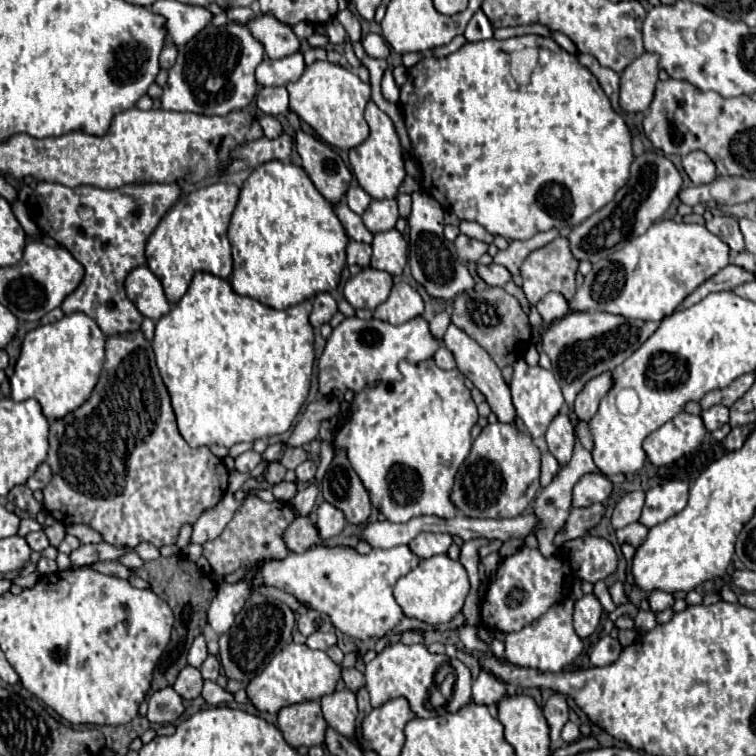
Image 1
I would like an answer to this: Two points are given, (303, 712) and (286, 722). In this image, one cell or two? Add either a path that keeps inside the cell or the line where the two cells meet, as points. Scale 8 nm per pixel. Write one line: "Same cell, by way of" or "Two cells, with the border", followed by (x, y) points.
Same cell, by way of (294, 720)

